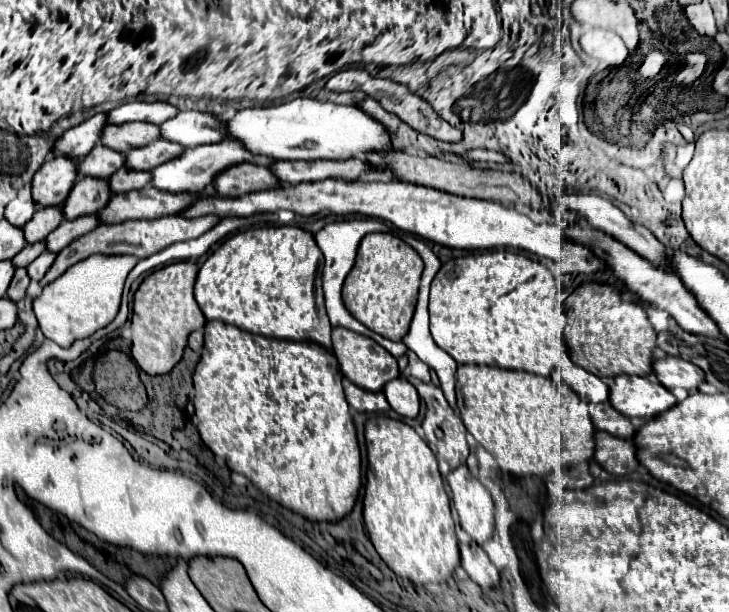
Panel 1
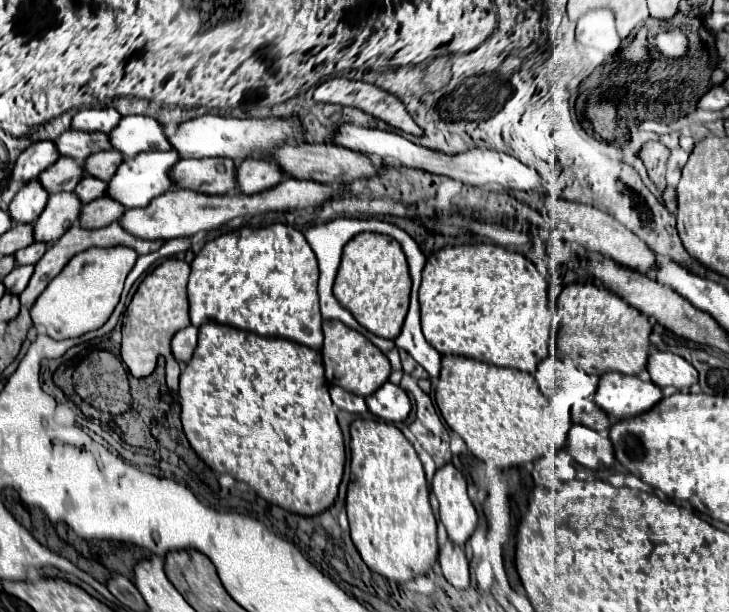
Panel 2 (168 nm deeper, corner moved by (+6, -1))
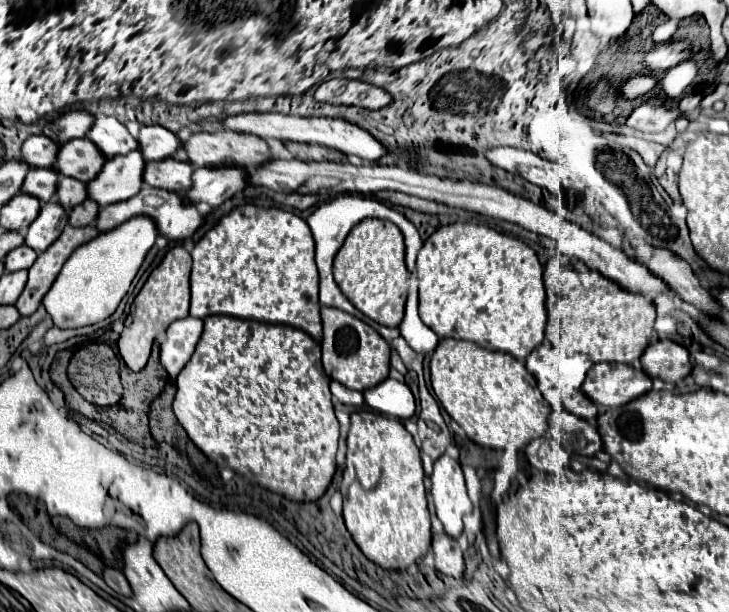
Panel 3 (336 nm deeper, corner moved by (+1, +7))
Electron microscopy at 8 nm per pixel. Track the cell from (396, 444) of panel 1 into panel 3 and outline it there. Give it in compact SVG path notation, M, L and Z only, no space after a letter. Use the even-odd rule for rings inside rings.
M371 410L351 414L341 480L343 520L359 550L385 570L403 570L419 562L431 548L423 478L419 448L399 420Z

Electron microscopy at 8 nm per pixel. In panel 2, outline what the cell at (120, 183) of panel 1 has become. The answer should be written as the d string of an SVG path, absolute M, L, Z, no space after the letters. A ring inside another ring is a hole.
M84 176L74 192L82 198L84 204L88 204L88 202L92 202L92 200L96 200L96 198L100 198L100 196L106 194L106 182L98 180L98 178L90 178L90 176L86 178Z

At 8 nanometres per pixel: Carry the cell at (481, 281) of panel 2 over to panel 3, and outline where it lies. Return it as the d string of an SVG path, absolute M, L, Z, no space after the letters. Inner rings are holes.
M455 222L437 228L417 254L417 282L419 282L419 316L439 338L471 340L481 348L513 354L525 360L545 340L545 286L543 268L537 254L519 238L507 236L483 224Z

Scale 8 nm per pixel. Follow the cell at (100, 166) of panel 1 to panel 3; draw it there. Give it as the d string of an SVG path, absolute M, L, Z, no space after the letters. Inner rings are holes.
M35 168L35 170L27 172L21 192L39 198L39 202L43 204L55 196L57 180L59 180L59 174L53 168Z

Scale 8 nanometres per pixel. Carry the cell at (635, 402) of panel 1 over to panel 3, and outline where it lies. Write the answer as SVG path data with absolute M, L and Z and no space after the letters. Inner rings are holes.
M601 362L587 370L583 392L595 404L615 408L631 402L639 394L651 390L651 378L643 370L635 370L629 364Z

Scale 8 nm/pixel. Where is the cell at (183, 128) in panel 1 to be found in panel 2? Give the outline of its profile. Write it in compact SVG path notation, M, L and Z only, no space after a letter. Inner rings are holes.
M124 116L110 132L110 142L126 158L150 150L172 150L164 126L152 116Z

